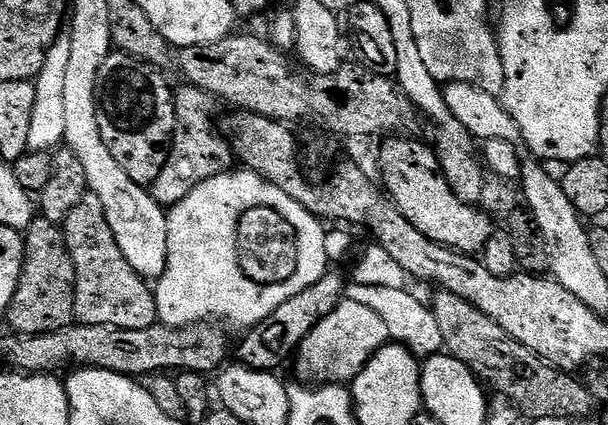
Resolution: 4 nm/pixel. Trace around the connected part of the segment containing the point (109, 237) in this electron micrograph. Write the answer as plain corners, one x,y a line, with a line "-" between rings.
87,195
70,210
62,225
70,258
76,267
74,310
81,324
115,324
117,328
149,328
157,323
156,297
149,281
126,262
126,254
114,242
114,230
106,222
102,202

